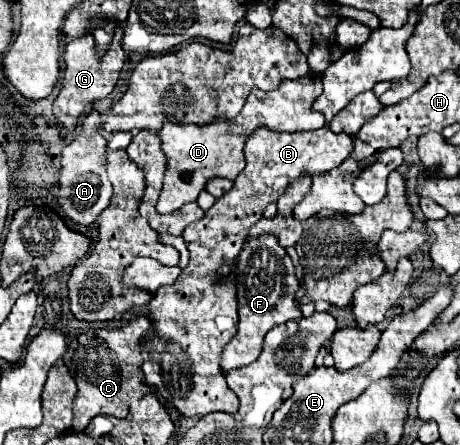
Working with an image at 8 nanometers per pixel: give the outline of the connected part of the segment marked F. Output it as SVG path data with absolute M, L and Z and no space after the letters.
M262 234L258 238L248 238L234 262L232 272L236 276L234 282L236 282L240 322L236 338L232 338L222 352L222 362L220 362L222 372L230 372L254 362L260 356L264 336L268 330L272 330L272 326L302 318L302 312L294 302L294 294L298 292L300 284L294 274L292 260L278 244L268 246L268 240L270 240L268 234Z

